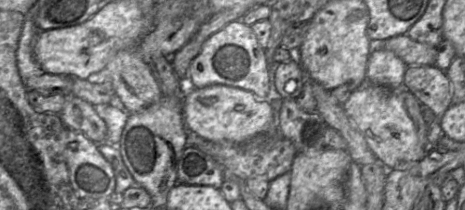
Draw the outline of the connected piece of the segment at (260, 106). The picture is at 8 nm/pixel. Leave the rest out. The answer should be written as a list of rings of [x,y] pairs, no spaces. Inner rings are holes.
[[[213,84],[203,88],[190,88],[183,97],[184,122],[189,132],[207,141],[229,141],[243,143],[261,133],[266,133],[276,125],[276,114],[266,100],[260,100],[253,93],[226,86]]]

